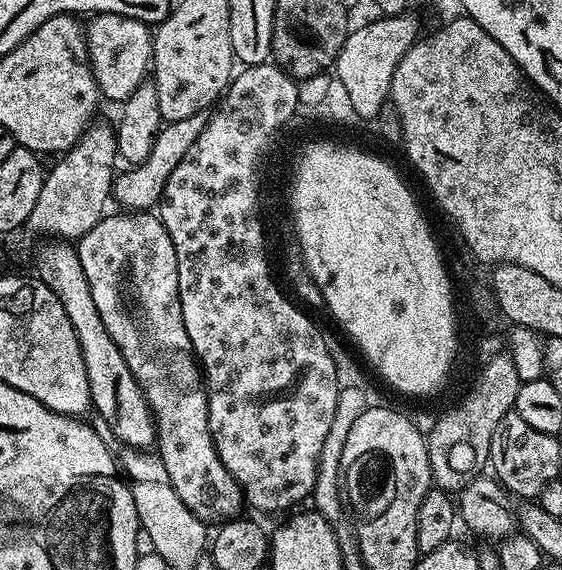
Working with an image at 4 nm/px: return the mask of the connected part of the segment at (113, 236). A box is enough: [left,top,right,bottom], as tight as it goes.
[76,214,243,525]

